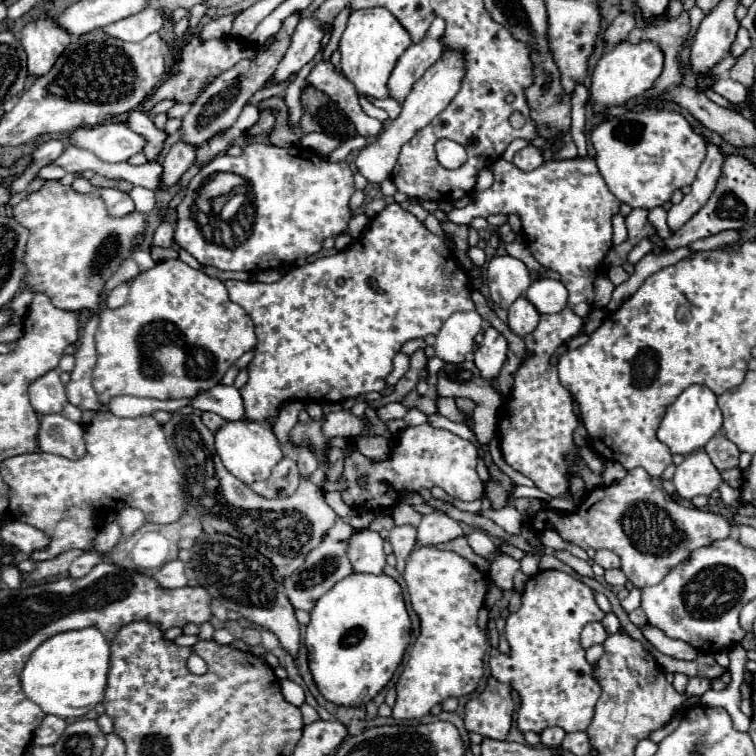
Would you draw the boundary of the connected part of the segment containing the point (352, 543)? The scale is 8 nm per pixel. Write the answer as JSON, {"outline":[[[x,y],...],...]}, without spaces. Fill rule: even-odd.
{"outline":[[[357,530],[349,540],[349,560],[355,572],[383,574],[385,552],[381,536],[373,530]]]}

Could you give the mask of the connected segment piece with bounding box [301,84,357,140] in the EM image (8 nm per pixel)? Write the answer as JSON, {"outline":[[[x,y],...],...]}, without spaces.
{"outline":[[[309,84],[303,88],[301,104],[303,104],[303,118],[301,118],[303,134],[325,132],[339,140],[347,140],[357,134],[353,122],[347,116],[343,116],[341,108],[315,86]]]}

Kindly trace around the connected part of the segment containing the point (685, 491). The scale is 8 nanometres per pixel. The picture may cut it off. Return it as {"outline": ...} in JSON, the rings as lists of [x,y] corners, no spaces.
{"outline":[[[697,450],[689,454],[679,466],[673,476],[673,486],[677,494],[685,500],[693,500],[699,494],[709,496],[721,484],[721,474],[713,466],[711,458],[705,450]]]}

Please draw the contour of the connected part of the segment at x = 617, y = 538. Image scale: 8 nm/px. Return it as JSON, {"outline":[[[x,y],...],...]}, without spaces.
{"outline":[[[633,468],[621,482],[591,490],[575,512],[539,510],[531,518],[531,528],[535,532],[555,530],[565,542],[583,550],[605,548],[615,552],[621,558],[621,570],[625,576],[637,588],[647,588],[661,582],[669,570],[689,558],[693,550],[729,538],[733,524],[723,514],[679,504],[663,490],[659,478],[649,476],[643,468]]]}

